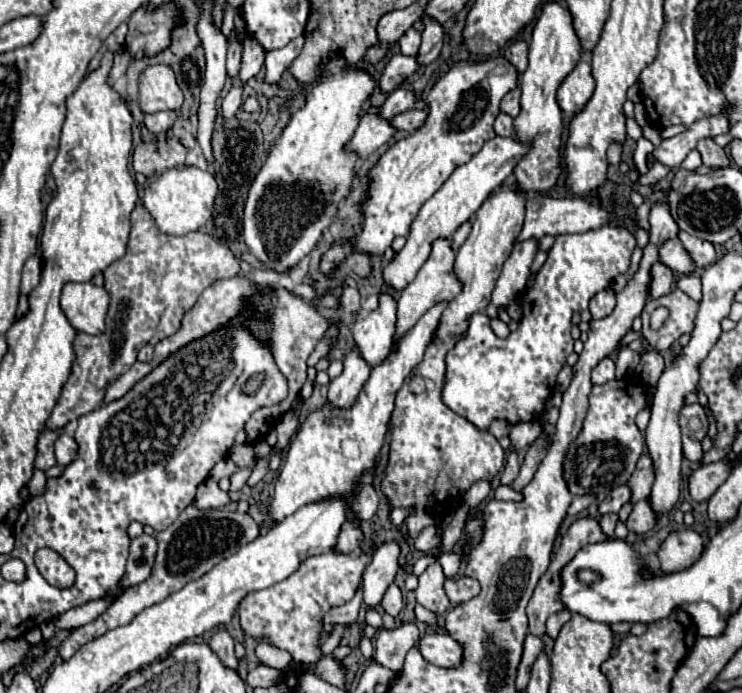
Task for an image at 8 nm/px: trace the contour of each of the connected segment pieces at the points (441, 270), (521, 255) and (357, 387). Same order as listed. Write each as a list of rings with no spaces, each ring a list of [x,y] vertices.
[[[438,238],[432,246],[432,254],[426,260],[426,264],[418,270],[416,278],[400,292],[398,298],[398,322],[396,322],[396,336],[400,338],[406,330],[410,330],[418,318],[430,310],[434,304],[442,302],[442,300],[452,300],[462,292],[462,282],[458,282],[458,276],[454,274],[454,258],[456,252],[452,248],[452,240],[450,238]]]
[[[524,240],[514,244],[512,254],[502,266],[502,272],[496,280],[490,304],[486,308],[486,316],[498,318],[498,312],[506,308],[510,302],[514,302],[520,292],[526,288],[528,276],[530,276],[530,266],[536,256],[538,240]]]
[[[352,346],[350,352],[344,356],[344,372],[330,382],[328,388],[330,404],[338,408],[348,408],[356,400],[368,376],[370,376],[368,362],[362,358],[360,350]]]

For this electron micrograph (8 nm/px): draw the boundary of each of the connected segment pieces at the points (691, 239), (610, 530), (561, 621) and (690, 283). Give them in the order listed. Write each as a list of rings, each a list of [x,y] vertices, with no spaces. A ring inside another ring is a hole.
[[[680,232],[678,238],[682,240],[684,248],[690,252],[690,256],[694,258],[694,262],[698,264],[698,268],[706,268],[710,266],[712,262],[716,262],[716,252],[714,252],[714,246],[706,240],[700,240],[696,236],[690,236],[686,232]]]
[[[604,514],[600,520],[600,526],[602,526],[604,534],[608,534],[608,536],[614,536],[616,524],[618,524],[618,514]]]
[[[562,610],[562,612],[552,614],[552,616],[548,618],[548,622],[546,622],[546,626],[548,626],[548,636],[556,640],[556,638],[558,638],[560,628],[562,628],[568,620],[570,620],[570,612],[568,612],[568,610]]]
[[[698,274],[680,276],[680,278],[678,278],[678,288],[680,288],[682,292],[686,292],[692,300],[700,302],[700,298],[702,298],[702,290],[700,290],[700,276],[698,276]]]

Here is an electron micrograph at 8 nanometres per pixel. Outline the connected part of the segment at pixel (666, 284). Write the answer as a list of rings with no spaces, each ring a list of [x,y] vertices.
[[[656,262],[652,266],[652,284],[650,284],[650,296],[652,298],[660,298],[672,292],[676,284],[674,272],[668,266],[662,266],[662,262]]]

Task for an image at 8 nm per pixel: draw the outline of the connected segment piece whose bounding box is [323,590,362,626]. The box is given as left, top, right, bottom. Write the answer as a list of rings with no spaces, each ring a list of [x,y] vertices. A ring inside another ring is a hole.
[[[358,590],[358,594],[342,604],[342,606],[334,606],[334,610],[326,612],[323,618],[323,625],[325,624],[358,624],[358,608],[362,604],[362,590]]]

